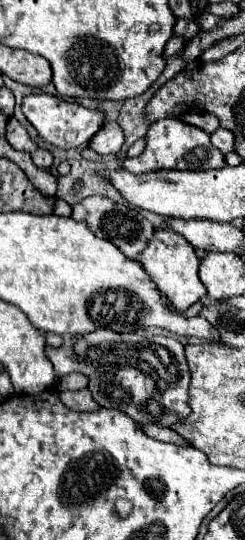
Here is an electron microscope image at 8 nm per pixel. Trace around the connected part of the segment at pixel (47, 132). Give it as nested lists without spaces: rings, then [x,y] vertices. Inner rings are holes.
[[[47,93],[27,95],[23,99],[23,113],[27,121],[37,129],[39,137],[43,137],[43,141],[59,149],[77,149],[77,147],[89,145],[89,141],[95,137],[95,133],[105,123],[105,115],[101,109],[87,109],[75,101],[63,101]]]

